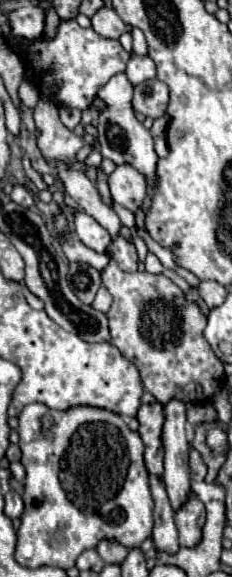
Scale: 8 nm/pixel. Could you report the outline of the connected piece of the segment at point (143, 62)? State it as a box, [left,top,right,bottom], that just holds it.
[126,55,156,85]

